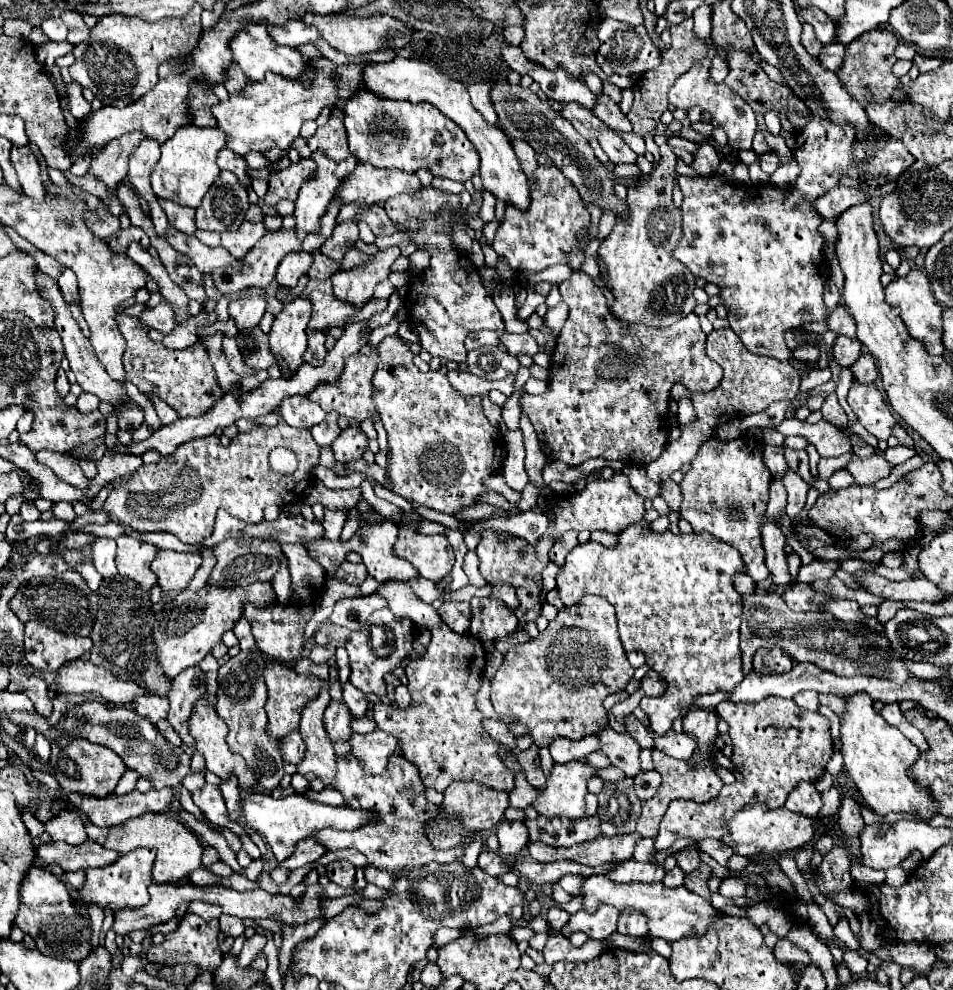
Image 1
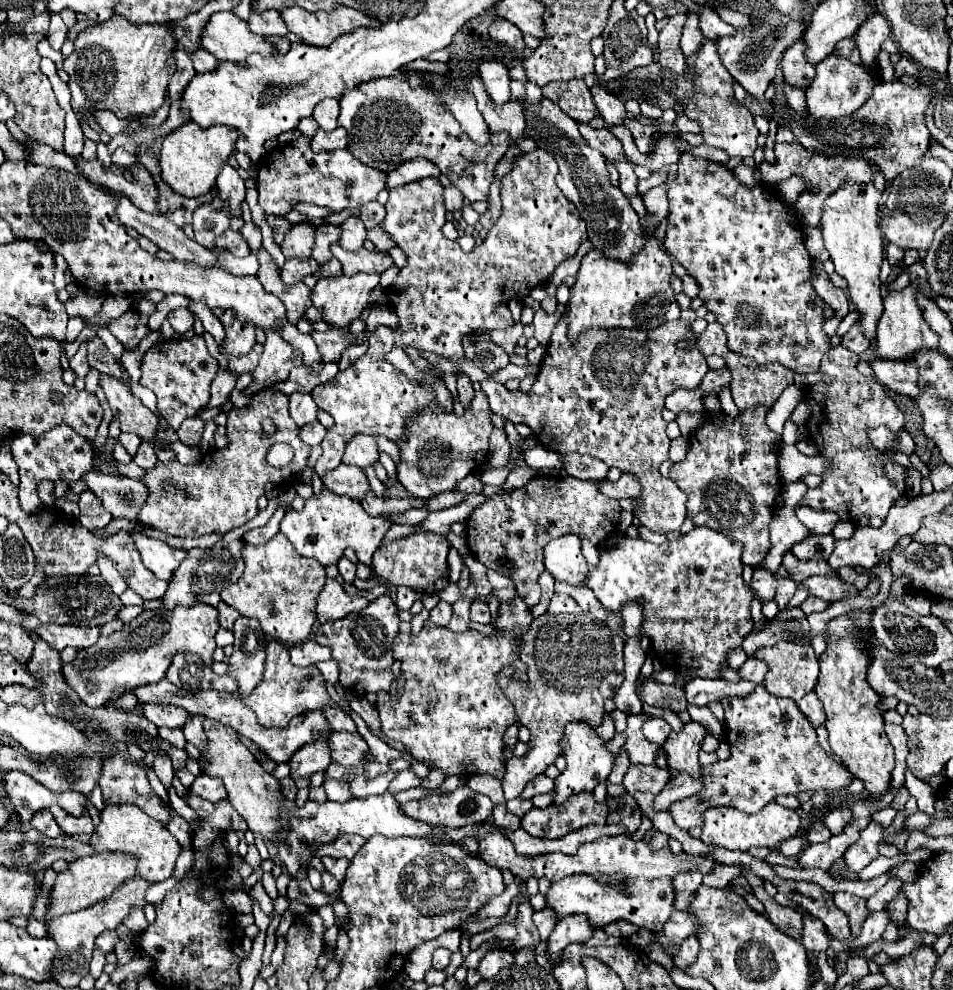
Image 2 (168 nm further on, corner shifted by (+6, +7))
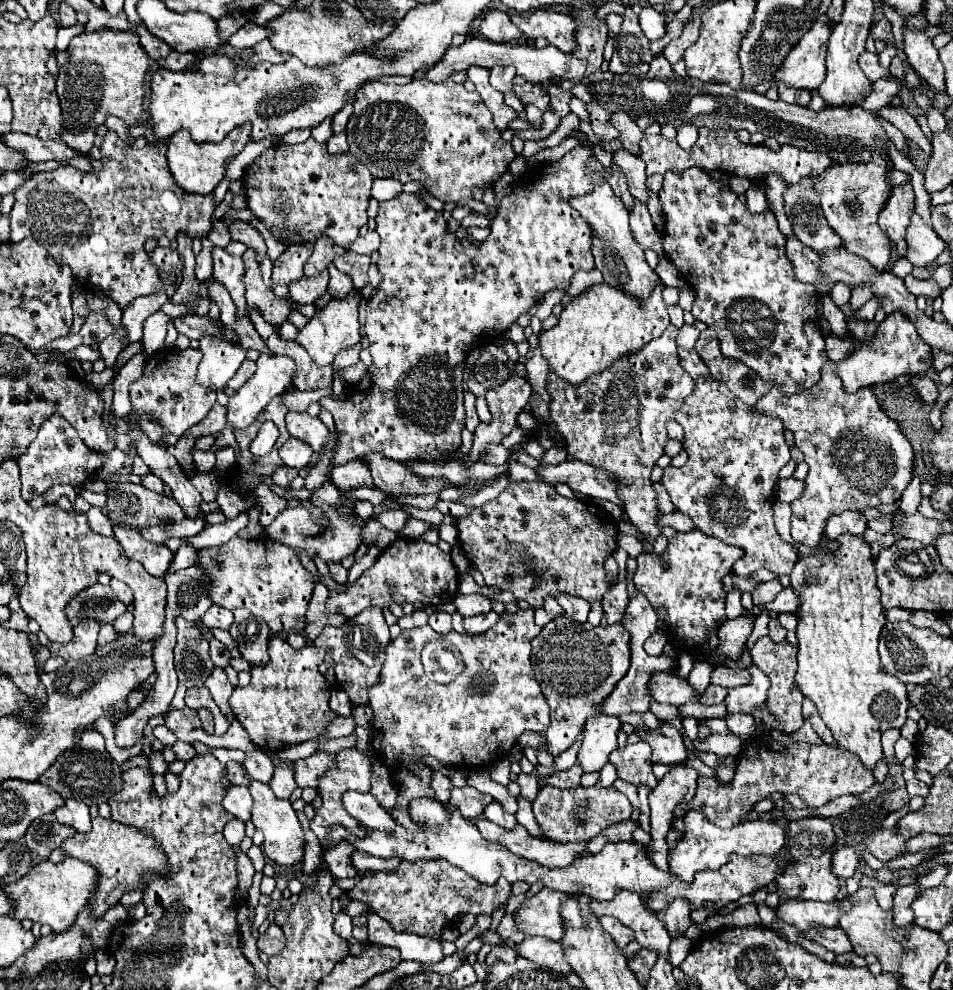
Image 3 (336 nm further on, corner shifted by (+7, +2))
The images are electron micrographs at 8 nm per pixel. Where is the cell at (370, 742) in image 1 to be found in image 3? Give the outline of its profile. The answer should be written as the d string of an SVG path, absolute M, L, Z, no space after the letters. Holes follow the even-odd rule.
M317 751L307 759L295 761L295 779L299 787L315 787L323 773L335 767L335 755L327 751Z

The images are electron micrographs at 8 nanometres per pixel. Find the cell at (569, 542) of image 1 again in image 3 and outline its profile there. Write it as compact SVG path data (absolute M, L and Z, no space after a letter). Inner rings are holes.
M555 593L557 603L565 609L565 613L577 621L587 621L587 613L589 613L589 603L583 601L577 595L569 595L569 593Z

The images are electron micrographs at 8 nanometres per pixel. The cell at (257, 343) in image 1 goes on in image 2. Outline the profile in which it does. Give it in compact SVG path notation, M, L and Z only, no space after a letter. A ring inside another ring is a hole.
M256 344L256 346L252 348L250 354L242 356L242 358L230 358L230 360L228 360L228 370L230 370L232 374L254 372L254 368L258 366L258 358L260 358L260 354L262 354L262 346Z

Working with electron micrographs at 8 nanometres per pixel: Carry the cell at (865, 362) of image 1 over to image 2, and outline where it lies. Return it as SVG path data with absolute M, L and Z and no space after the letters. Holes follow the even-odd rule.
M874 360L872 362L876 380L890 388L892 392L906 394L906 396L920 396L920 386L918 386L918 368L916 364L910 362L888 362L888 360Z

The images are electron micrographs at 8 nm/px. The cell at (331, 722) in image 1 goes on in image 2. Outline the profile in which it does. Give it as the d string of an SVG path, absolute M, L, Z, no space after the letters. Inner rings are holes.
M328 734L320 736L316 744L304 744L304 748L296 750L290 764L290 778L306 778L318 770L326 770L330 764L330 748L328 748Z

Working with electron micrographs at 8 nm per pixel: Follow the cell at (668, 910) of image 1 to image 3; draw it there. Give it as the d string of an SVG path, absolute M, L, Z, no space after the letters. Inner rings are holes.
M543 887L535 897L527 899L521 909L515 913L517 915L517 925L519 929L531 937L531 935L541 935L541 937L549 937L559 941L565 935L565 919L561 915L563 909L563 901L567 899L575 899L579 903L579 911L585 923L589 923L593 909L591 909L591 901L593 897L583 893L583 891L575 891L575 893L563 893L563 891L555 891L549 887Z

